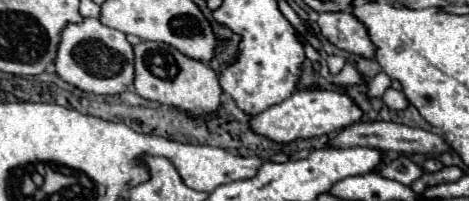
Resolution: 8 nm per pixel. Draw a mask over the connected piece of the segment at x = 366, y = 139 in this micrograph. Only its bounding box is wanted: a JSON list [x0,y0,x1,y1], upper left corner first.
[332,123,448,153]

